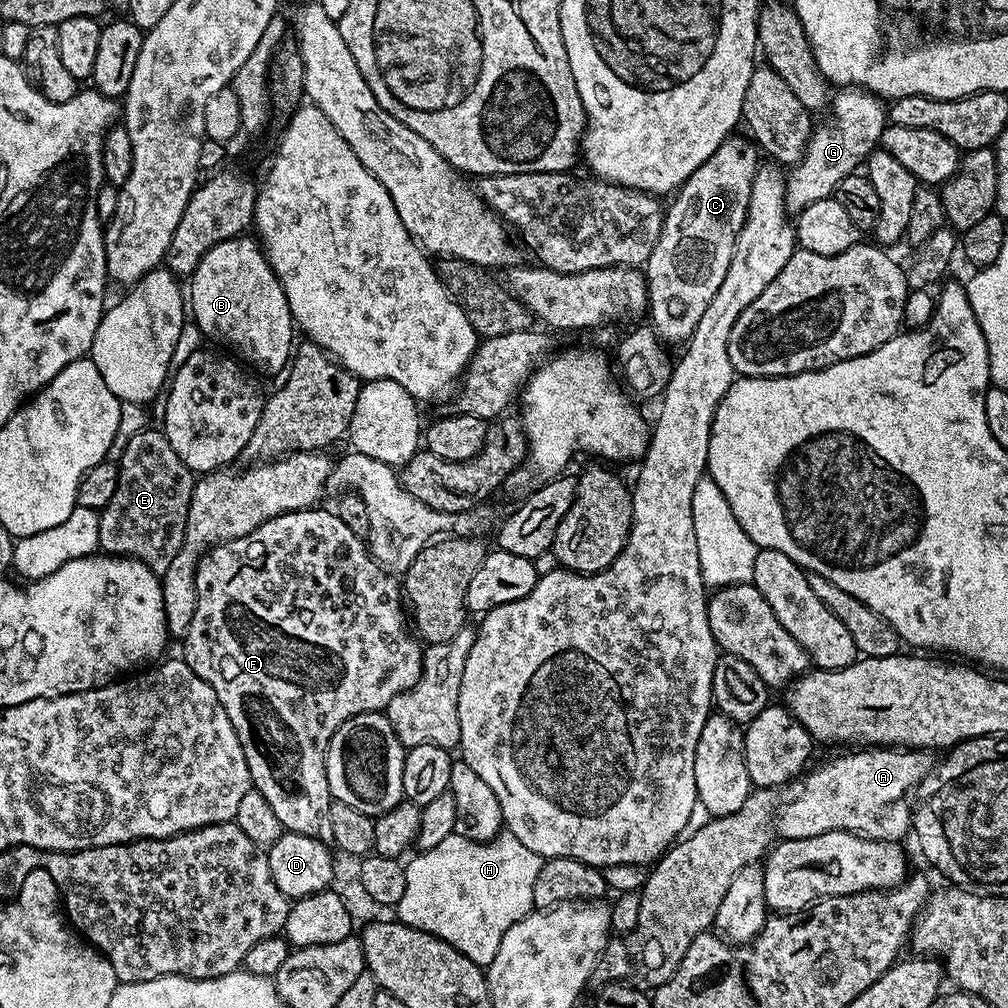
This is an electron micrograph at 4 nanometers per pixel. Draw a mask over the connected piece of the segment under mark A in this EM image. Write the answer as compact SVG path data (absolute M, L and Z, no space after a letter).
M895 746L845 752L848 752L845 756L836 756L821 768L813 767L795 785L796 796L779 805L774 832L780 840L814 838L814 834L834 830L856 832L869 840L897 842L903 841L904 835L909 835L914 811L910 793L932 771L933 753L928 750L901 750Z

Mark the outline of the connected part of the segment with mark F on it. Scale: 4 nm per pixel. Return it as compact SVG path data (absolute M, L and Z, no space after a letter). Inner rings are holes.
M324 506L315 508L303 508L301 512L283 512L280 516L270 518L262 526L258 526L250 535L243 536L237 540L231 540L225 544L218 544L215 548L205 552L204 557L200 560L200 565L196 568L196 605L194 606L194 618L190 622L187 632L182 637L184 643L184 652L182 659L189 664L194 674L198 674L198 678L202 678L202 682L206 682L214 690L214 694L218 694L218 702L222 702L222 710L226 710L226 718L230 718L230 726L234 726L234 730L238 734L238 742L242 746L242 750L246 754L246 766L250 770L250 778L252 779L252 787L255 791L262 794L262 798L266 798L266 802L270 802L270 807L274 809L274 815L278 817L278 822L282 822L285 832L293 832L294 834L306 834L306 838L314 838L325 842L331 841L332 823L328 817L328 807L331 806L332 791L328 789L328 775L326 774L326 758L328 757L328 747L334 738L337 728L341 728L347 720L354 718L363 712L379 712L387 709L388 704L400 692L410 690L418 682L420 672L424 668L424 653L422 644L419 639L410 631L410 620L406 615L405 605L402 603L402 584L399 579L396 580L382 567L381 561L376 560L368 553L368 548L364 545L365 541L358 534L354 534L354 530L350 530L350 526L346 526L346 522L342 522L342 518L336 516L335 511L324 509Z

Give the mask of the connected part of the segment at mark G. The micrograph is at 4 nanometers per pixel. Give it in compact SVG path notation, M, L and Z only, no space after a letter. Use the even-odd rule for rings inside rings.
M845 87L837 91L830 104L832 124L824 124L813 131L804 156L791 165L786 176L784 206L789 213L799 214L812 202L826 199L835 193L842 178L853 175L856 168L867 161L871 152L877 151L884 129L888 124L886 104L881 97L864 91L863 88Z

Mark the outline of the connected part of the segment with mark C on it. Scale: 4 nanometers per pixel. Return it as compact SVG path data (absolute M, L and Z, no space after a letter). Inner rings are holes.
M733 134L724 140L714 154L690 178L680 185L671 197L672 205L667 205L662 222L662 230L654 250L646 265L648 281L647 315L652 315L650 327L665 345L683 345L692 336L694 326L698 326L698 318L706 311L706 306L714 294L718 294L718 286L722 286L722 278L726 278L726 270L730 270L730 258L734 254L734 246L742 226L746 222L746 214L750 206L750 190L754 186L756 169L762 163L761 153L755 143L743 135Z

